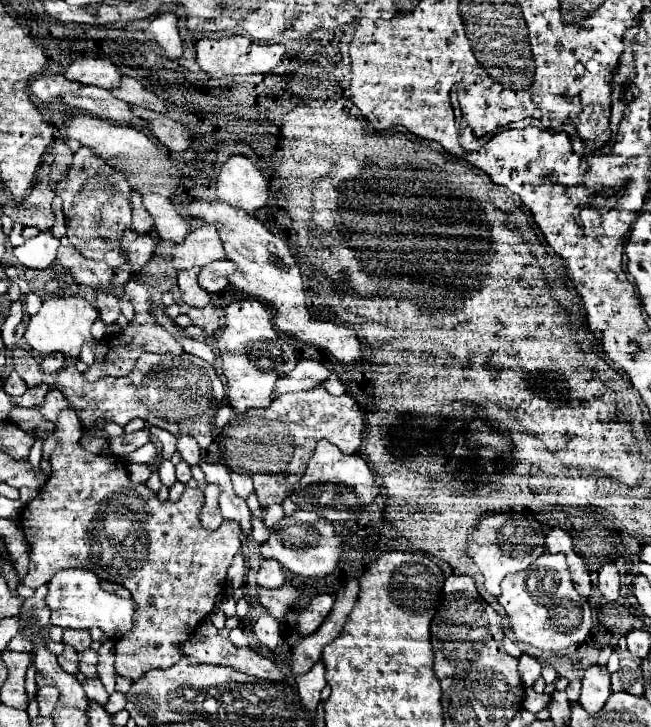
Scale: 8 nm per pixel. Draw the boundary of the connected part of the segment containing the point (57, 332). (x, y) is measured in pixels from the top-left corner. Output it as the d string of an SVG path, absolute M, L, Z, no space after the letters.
M49 297L47 301L43 301L39 313L29 319L25 339L31 345L31 349L41 353L41 355L63 353L67 357L79 359L81 347L85 343L93 341L91 325L97 319L99 319L97 309L89 301L85 301L81 297Z

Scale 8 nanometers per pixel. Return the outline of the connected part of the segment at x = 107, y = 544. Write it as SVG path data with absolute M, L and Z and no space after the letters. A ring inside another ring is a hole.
M73 409L63 410L59 414L54 433L62 443L50 458L53 477L47 479L35 501L25 507L29 519L21 519L25 539L31 547L29 573L23 583L37 589L45 585L55 571L79 567L91 569L101 579L127 587L135 601L135 627L131 629L129 637L123 635L123 639L115 641L115 671L135 681L149 669L175 665L181 659L181 651L175 647L175 643L193 635L199 623L213 611L217 595L225 587L227 567L243 545L243 531L239 523L223 521L217 531L203 529L199 521L199 509L203 505L201 489L187 489L177 503L161 503L157 495L147 489L147 485L135 485L129 479L121 457L91 453L80 446L83 427Z

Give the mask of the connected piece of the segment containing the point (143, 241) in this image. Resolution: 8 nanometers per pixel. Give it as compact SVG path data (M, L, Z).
M125 231L123 233L123 243L121 243L121 251L127 257L129 265L131 265L131 273L141 271L147 261L153 257L155 253L155 239L151 239L149 235L137 235L133 231Z

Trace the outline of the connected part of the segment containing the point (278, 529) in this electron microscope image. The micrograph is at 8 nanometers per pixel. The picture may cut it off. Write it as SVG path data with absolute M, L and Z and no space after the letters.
M297 509L293 515L283 517L271 527L271 537L261 543L259 553L265 559L275 559L281 567L303 577L325 577L337 569L339 555L343 553L343 537L335 533L333 525L321 519L317 513Z

